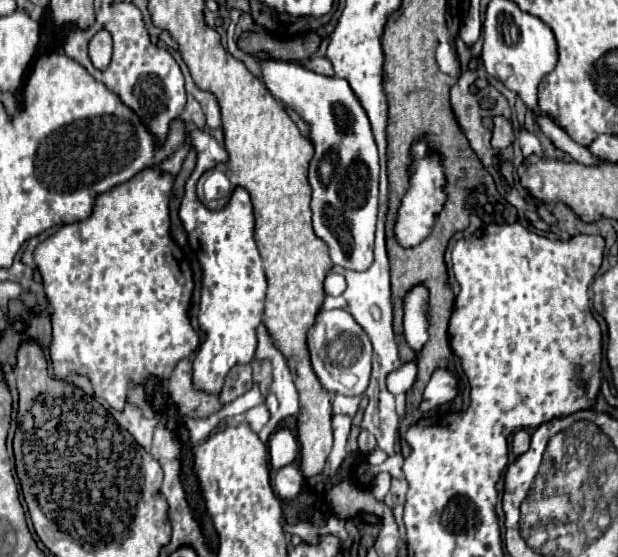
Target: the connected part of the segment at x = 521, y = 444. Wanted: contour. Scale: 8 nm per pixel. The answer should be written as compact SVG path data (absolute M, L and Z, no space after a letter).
M524 429L516 431L514 437L512 437L512 453L514 455L522 455L528 447L530 447L530 435L528 435L528 431L524 431Z

